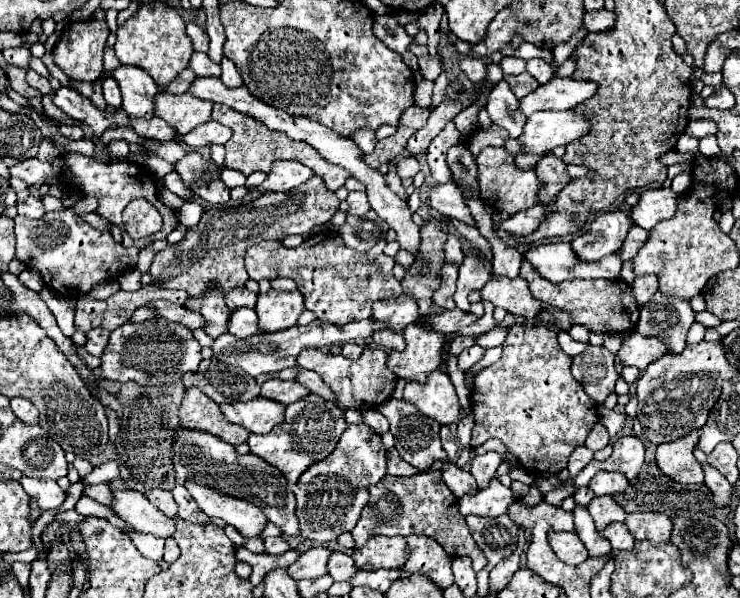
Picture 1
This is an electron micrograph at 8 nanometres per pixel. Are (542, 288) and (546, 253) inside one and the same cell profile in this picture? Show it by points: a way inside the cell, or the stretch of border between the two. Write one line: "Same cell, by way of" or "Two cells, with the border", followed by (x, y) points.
Two cells, with the border (524, 259), (533, 264), (549, 282), (559, 283), (577, 278), (620, 279)

